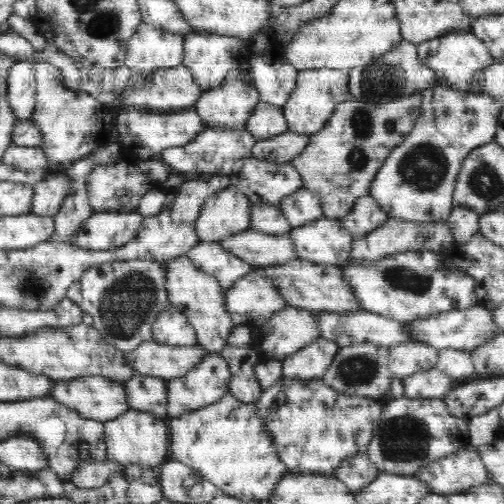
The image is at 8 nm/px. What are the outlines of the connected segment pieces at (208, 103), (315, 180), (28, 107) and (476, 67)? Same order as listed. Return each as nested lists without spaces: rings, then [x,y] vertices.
[[[238,66],[227,74],[222,85],[203,91],[193,108],[202,117],[206,127],[234,130],[245,128],[246,120],[250,118],[250,114],[254,112],[254,108],[261,101],[259,92],[256,92],[256,87],[252,86],[250,80],[252,80],[252,77],[248,74],[248,71],[242,71]]]
[[[421,93],[372,106],[353,98],[336,105],[326,126],[309,135],[308,146],[290,163],[302,175],[303,186],[320,199],[324,217],[340,219],[352,212],[358,198],[370,194],[370,184],[392,149],[411,133],[421,104]]]
[[[30,61],[15,62],[8,72],[8,103],[18,119],[30,119],[36,108],[34,65]]]
[[[456,29],[453,32],[421,42],[417,45],[417,53],[420,62],[436,73],[439,82],[461,91],[471,90],[472,82],[478,78],[480,70],[495,62],[485,42],[480,40],[471,30],[463,29]]]

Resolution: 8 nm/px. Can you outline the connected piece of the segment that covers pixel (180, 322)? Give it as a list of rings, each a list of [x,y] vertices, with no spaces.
[[[176,308],[161,313],[152,324],[152,338],[163,345],[190,346],[197,343],[195,328]]]

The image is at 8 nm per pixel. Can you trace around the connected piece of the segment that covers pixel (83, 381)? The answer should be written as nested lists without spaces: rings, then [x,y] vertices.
[[[81,377],[72,381],[58,381],[50,390],[50,397],[76,410],[84,418],[111,421],[131,408],[126,401],[124,386],[103,377]]]

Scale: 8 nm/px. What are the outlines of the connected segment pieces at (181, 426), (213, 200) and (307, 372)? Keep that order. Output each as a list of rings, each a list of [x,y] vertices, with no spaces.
[[[229,392],[214,404],[171,417],[168,428],[174,459],[192,467],[224,494],[244,502],[268,499],[280,478],[290,472],[276,454],[276,445],[255,403],[240,402]]]
[[[234,185],[211,194],[198,215],[195,230],[200,242],[220,242],[250,228],[250,199]]]
[[[320,337],[282,360],[283,376],[294,380],[322,379],[340,348],[336,342]]]

